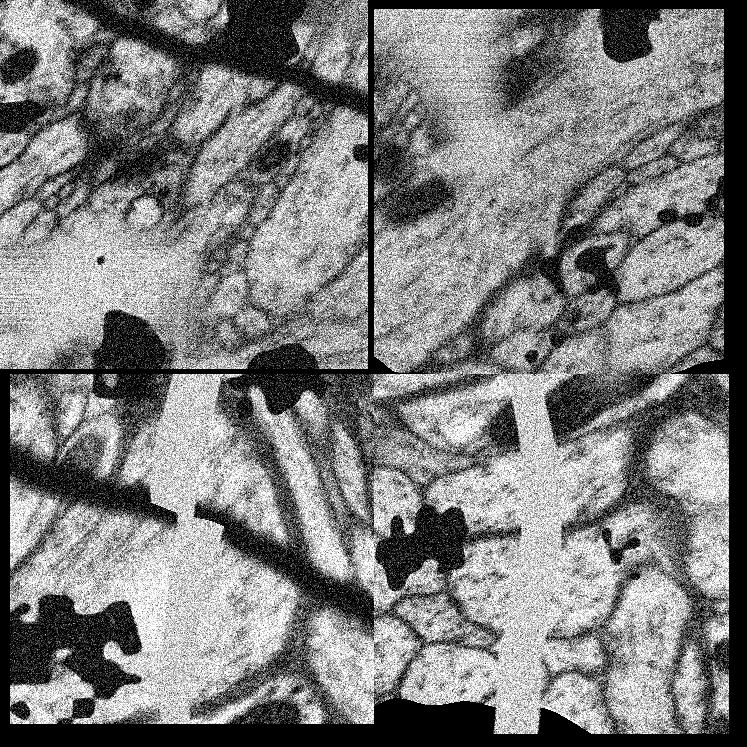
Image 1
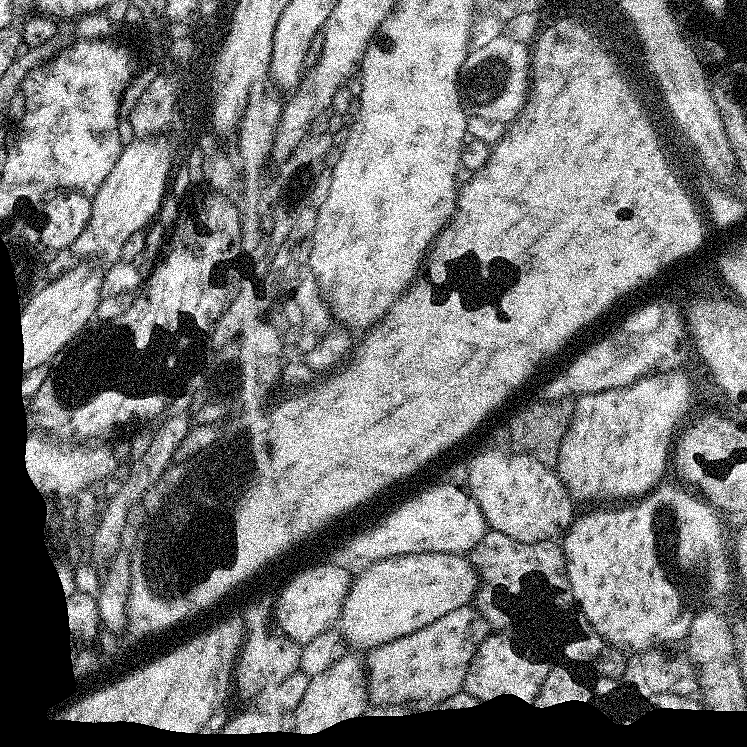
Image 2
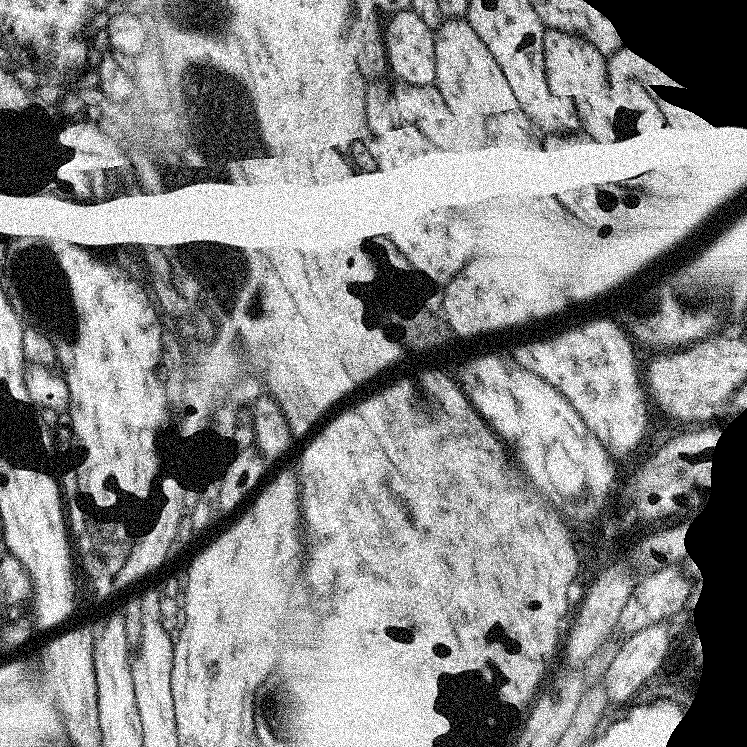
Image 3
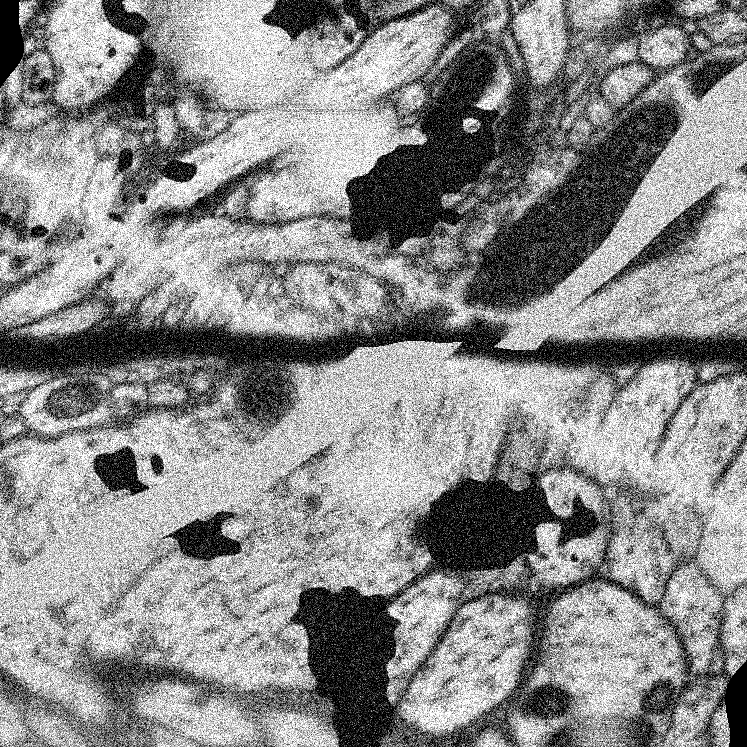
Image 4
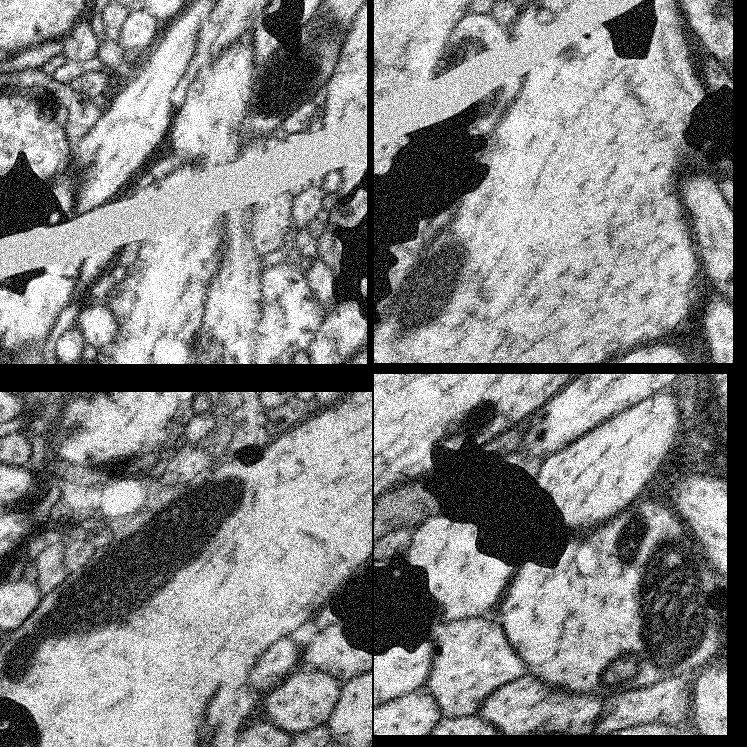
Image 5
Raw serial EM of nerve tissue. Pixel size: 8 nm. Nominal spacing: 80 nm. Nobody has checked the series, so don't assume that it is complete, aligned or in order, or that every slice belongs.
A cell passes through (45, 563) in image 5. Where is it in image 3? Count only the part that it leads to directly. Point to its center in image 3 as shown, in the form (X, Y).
(153, 82)

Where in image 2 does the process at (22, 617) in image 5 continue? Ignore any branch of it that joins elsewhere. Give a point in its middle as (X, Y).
(80, 618)

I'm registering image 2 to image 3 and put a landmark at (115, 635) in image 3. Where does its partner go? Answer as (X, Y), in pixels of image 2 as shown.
(295, 47)

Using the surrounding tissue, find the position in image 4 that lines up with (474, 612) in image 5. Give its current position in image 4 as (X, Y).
(597, 552)

